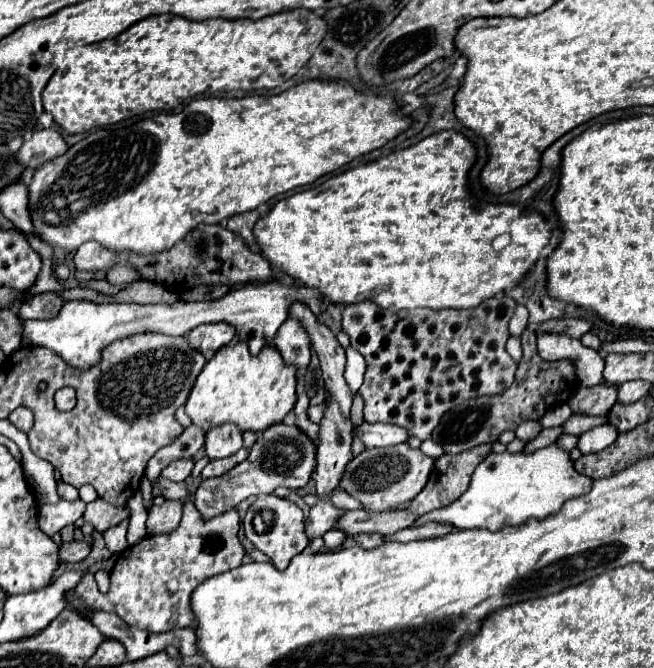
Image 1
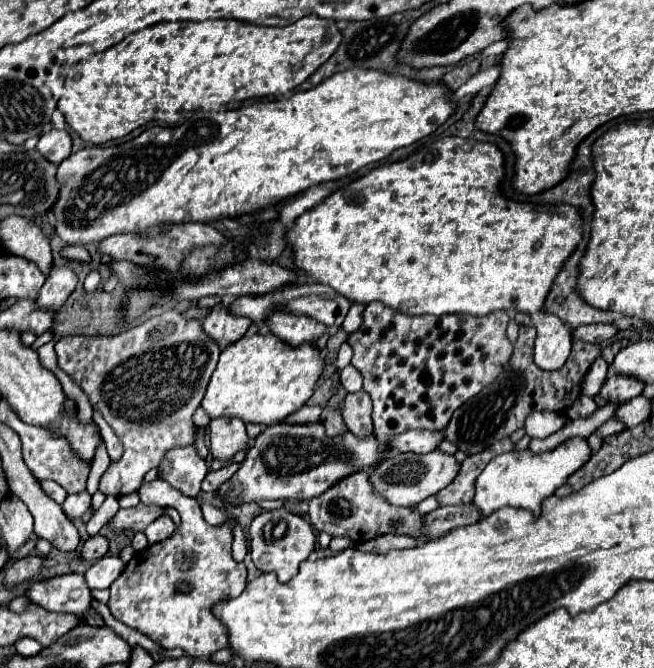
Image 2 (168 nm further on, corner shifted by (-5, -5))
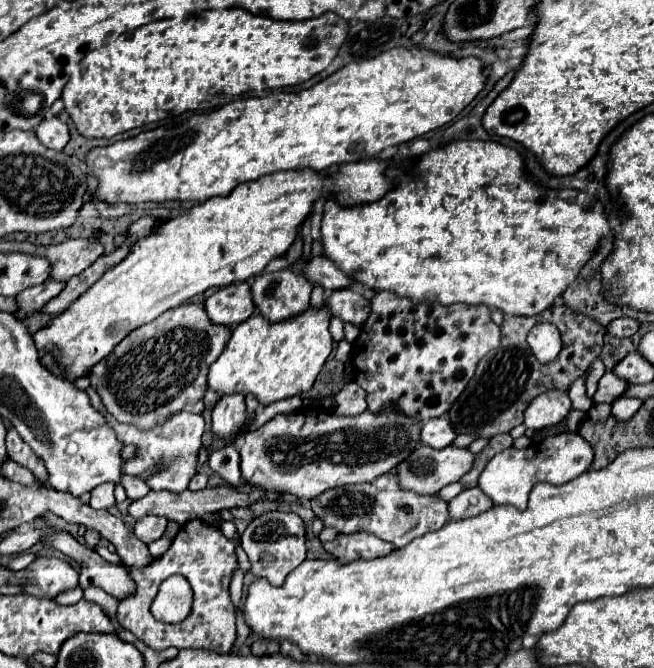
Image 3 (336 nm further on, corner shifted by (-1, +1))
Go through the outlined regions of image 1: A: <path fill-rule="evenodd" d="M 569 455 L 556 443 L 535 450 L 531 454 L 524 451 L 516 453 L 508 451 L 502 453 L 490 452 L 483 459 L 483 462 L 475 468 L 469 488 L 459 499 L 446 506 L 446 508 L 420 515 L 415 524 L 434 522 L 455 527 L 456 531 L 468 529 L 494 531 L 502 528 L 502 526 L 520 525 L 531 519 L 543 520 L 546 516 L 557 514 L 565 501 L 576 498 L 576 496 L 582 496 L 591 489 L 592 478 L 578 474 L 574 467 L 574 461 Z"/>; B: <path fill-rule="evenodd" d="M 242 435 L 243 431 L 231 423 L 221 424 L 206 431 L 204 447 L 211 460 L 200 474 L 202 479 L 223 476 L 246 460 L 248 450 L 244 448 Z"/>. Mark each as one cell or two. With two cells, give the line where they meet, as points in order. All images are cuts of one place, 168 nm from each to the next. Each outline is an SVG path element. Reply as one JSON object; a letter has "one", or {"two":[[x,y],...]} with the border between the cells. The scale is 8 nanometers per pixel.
{"A":"one","B":{"two":[[243,447],[227,457],[211,460]]}}

